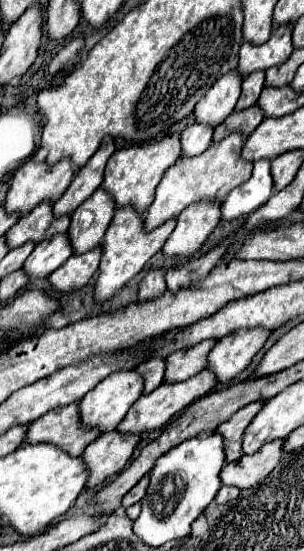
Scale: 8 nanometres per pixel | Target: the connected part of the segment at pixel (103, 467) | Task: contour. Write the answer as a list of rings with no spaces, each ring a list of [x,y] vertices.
[[[114,429],[90,443],[82,455],[84,463],[90,467],[90,479],[86,487],[96,487],[122,471],[140,441],[142,435],[126,435]]]

